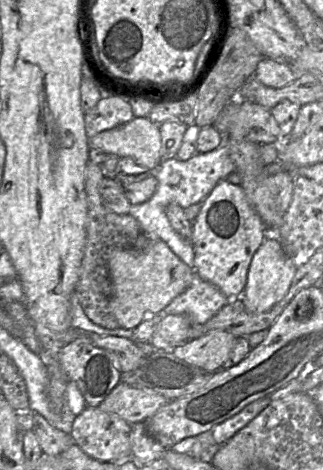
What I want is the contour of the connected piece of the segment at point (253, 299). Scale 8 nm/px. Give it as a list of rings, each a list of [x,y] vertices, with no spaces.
[[[267,236],[254,254],[247,282],[240,299],[250,313],[263,313],[270,310],[287,294],[295,276],[296,267],[284,254],[282,245],[276,236]]]

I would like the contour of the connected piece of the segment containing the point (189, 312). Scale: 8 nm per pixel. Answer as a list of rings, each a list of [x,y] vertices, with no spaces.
[[[195,274],[187,289],[162,310],[162,315],[185,314],[192,324],[202,325],[229,300],[218,288]]]

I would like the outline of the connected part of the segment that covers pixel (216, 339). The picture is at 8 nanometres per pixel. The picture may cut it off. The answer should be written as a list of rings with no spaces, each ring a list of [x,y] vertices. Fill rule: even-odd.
[[[214,331],[191,339],[175,347],[173,354],[202,370],[215,372],[221,369],[236,342],[236,337],[223,331]]]

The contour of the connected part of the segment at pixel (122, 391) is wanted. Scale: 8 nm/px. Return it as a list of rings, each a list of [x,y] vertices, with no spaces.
[[[120,381],[98,407],[134,424],[144,422],[168,401],[159,393]]]

